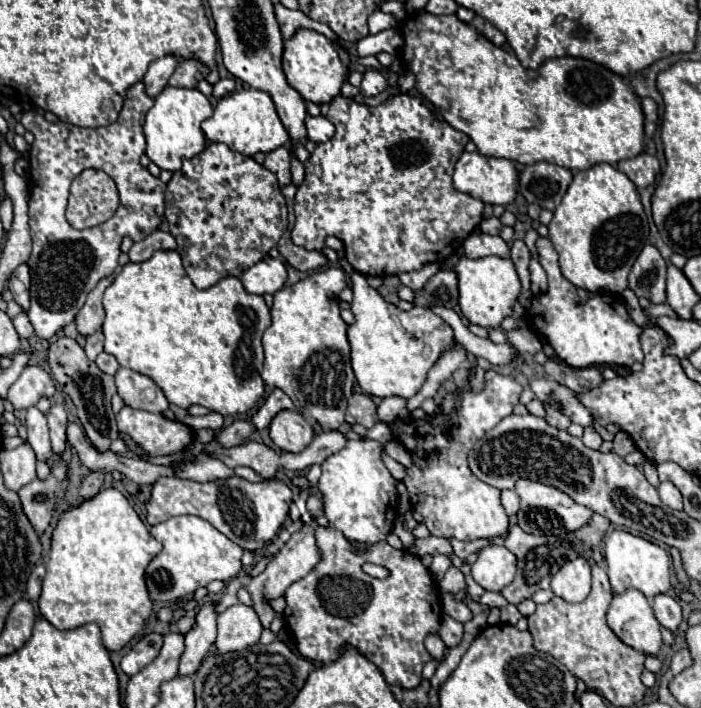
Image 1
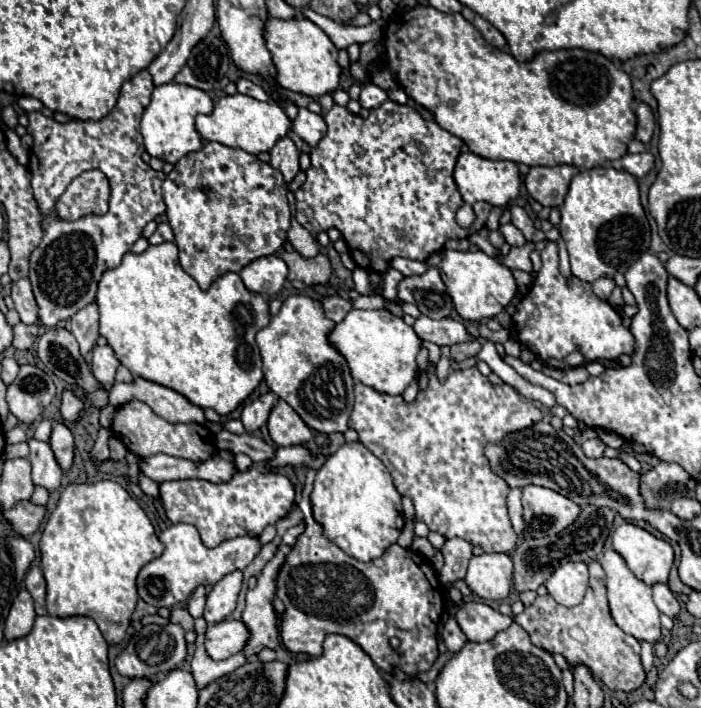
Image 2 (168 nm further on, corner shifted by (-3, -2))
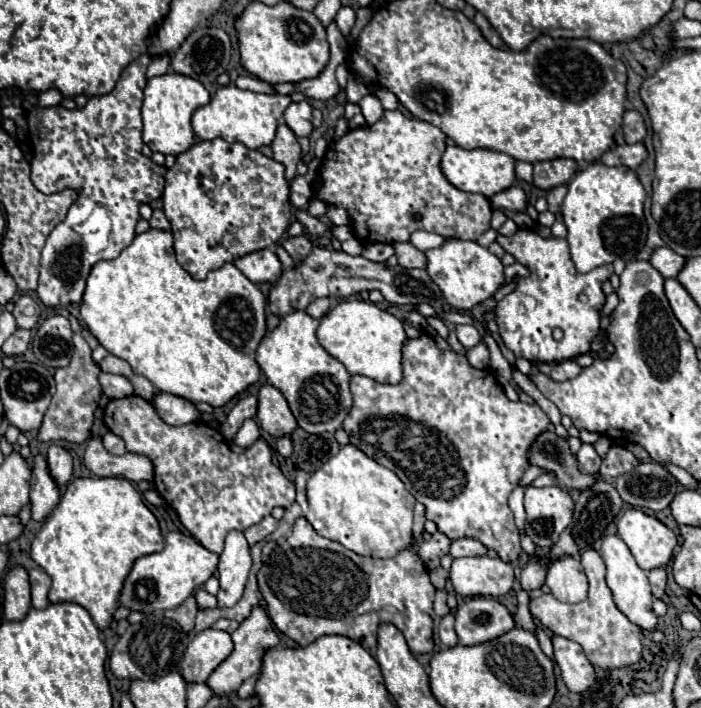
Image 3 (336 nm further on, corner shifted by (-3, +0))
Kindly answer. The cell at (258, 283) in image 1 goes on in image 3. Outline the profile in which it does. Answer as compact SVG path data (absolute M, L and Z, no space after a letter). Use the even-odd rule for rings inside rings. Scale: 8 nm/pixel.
M270 248L240 256L234 260L234 266L254 284L262 284L262 282L274 284L282 274L282 264L276 252Z

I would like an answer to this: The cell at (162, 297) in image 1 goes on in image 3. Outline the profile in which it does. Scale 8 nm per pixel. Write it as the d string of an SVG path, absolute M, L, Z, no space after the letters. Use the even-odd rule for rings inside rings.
M150 228L148 232L142 232L142 234L136 234L132 244L128 248L124 248L120 252L118 258L114 260L106 260L106 262L96 262L96 266L92 266L90 274L88 274L88 280L86 280L86 290L84 290L84 296L82 296L82 302L80 302L80 316L84 320L84 324L88 326L88 330L98 338L98 342L116 358L122 358L130 364L132 372L138 374L138 376L144 376L148 378L154 388L166 392L166 394L174 394L174 396L180 396L184 400L190 400L190 402L208 402L210 406L224 406L226 402L230 402L236 394L244 392L250 384L254 384L260 376L260 368L254 360L254 354L256 354L256 348L260 344L260 340L264 338L266 334L266 298L264 294L256 288L256 284L252 284L234 264L224 264L220 266L218 270L212 270L204 280L196 280L192 278L176 260L174 256L174 248L172 248L172 234L166 232L166 230L156 230L156 228Z

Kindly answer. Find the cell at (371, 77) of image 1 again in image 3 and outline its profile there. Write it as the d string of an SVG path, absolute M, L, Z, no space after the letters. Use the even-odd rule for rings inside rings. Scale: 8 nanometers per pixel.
M368 94L360 100L360 110L366 118L366 124L372 124L372 122L378 122L384 114L384 108L380 104L380 100L374 96L374 94Z

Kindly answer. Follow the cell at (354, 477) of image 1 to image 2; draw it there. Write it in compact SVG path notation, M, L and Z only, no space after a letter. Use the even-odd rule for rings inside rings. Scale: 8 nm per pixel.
M348 442L338 452L334 452L324 466L318 470L312 490L312 514L318 524L322 524L324 534L340 546L348 556L370 562L384 554L384 550L392 544L396 544L402 528L404 528L404 516L402 516L402 496L398 494L392 476L384 468L384 464L360 442Z

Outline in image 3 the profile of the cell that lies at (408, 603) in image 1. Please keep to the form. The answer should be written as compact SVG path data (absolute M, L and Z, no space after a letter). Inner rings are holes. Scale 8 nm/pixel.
M298 518L292 534L276 546L270 560L258 572L258 588L266 600L266 610L276 628L298 642L300 646L312 644L316 638L326 634L340 634L360 642L366 650L376 648L376 630L380 622L390 622L404 634L414 654L432 652L432 622L434 622L434 592L424 562L412 550L402 550L398 556L388 560L364 558L344 548L342 544L320 536L306 518Z

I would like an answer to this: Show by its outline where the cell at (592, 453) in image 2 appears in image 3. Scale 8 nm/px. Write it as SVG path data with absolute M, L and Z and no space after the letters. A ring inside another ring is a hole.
M582 444L582 448L578 450L576 454L576 460L578 460L578 466L580 470L584 470L584 474L598 474L598 468L600 468L600 456L596 454L594 446L592 444Z

